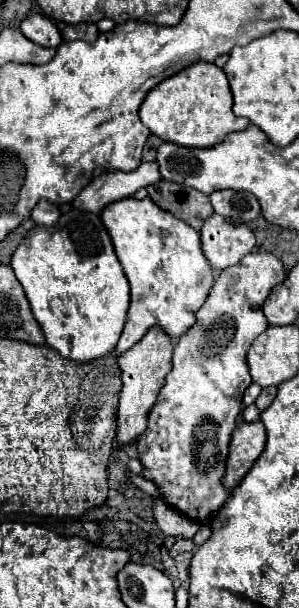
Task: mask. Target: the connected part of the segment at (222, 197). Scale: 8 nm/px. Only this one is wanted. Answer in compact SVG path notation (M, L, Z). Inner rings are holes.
M219 190L219 192L213 192L209 196L209 200L217 214L221 214L233 222L251 222L261 212L259 200L249 192Z

